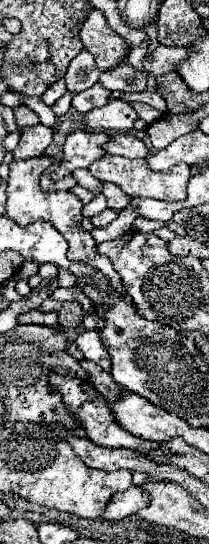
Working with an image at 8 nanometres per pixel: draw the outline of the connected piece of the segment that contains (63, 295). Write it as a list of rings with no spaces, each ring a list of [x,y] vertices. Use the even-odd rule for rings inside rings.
[[[79,287],[57,288],[53,294],[51,294],[50,298],[60,301],[77,301],[87,314],[89,314],[93,308],[92,301]]]

